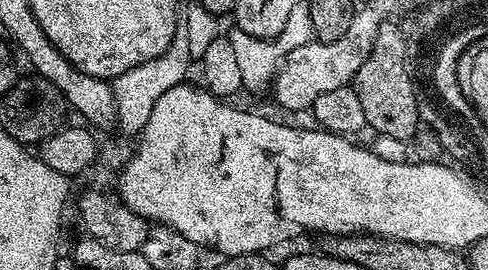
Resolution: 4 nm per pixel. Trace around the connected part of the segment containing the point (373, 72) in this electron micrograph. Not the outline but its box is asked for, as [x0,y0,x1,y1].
[354,25,416,139]

